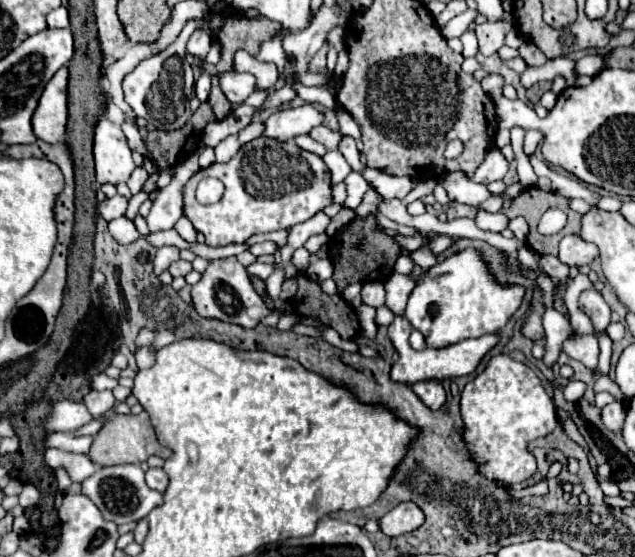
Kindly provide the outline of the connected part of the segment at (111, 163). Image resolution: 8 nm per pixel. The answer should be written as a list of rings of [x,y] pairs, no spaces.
[[[100,119],[96,125],[94,161],[98,185],[126,183],[136,169],[122,129],[108,119]]]

